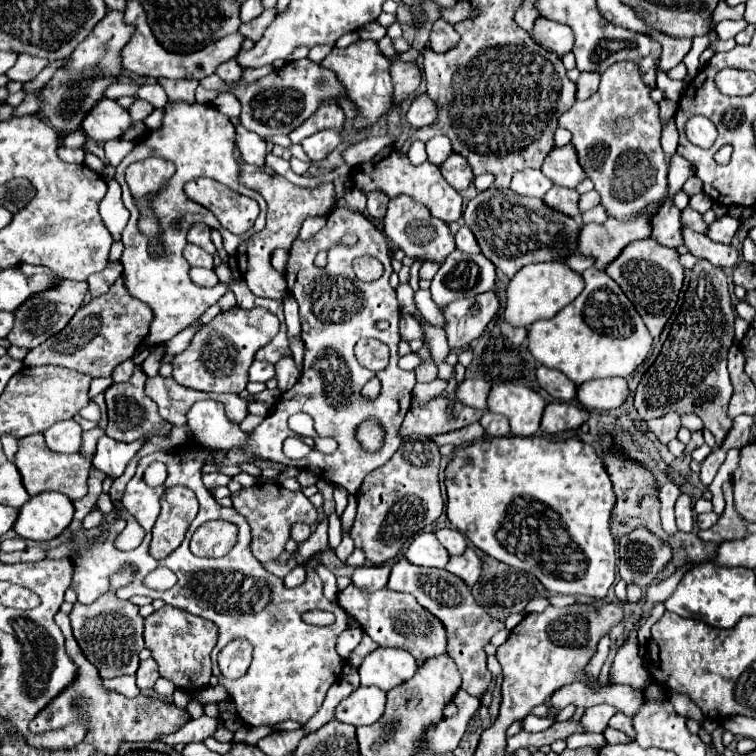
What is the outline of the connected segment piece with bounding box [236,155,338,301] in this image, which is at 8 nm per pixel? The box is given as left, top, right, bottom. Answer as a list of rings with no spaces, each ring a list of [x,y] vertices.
[[[238,155],[238,163],[240,163],[240,183],[244,183],[244,187],[250,187],[250,189],[258,191],[268,203],[266,229],[260,231],[260,233],[254,233],[236,251],[238,269],[240,269],[242,277],[246,279],[248,287],[254,295],[282,301],[288,295],[288,291],[286,291],[288,287],[286,287],[284,275],[274,271],[274,267],[270,265],[272,251],[278,249],[278,247],[290,249],[292,241],[298,235],[300,225],[304,223],[304,219],[308,219],[308,217],[328,217],[338,207],[338,201],[334,197],[334,183],[324,183],[318,189],[310,191],[310,189],[304,189],[304,187],[298,187],[298,185],[290,183],[282,175],[276,175],[276,171],[272,171],[268,167],[254,167],[254,165],[244,163],[240,155]]]

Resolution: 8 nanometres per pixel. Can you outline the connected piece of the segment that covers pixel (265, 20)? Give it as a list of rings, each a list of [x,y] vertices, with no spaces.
[[[266,9],[262,15],[258,15],[256,19],[248,21],[248,23],[242,23],[240,25],[240,33],[246,37],[246,39],[252,39],[252,41],[258,41],[264,33],[264,29],[272,23],[276,15],[276,9]]]

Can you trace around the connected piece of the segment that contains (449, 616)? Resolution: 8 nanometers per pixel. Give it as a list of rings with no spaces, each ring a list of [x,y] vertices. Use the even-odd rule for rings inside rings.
[[[400,559],[398,563],[392,565],[390,579],[388,579],[388,589],[392,591],[402,591],[402,593],[412,593],[416,601],[436,619],[446,629],[448,637],[448,655],[454,659],[458,665],[458,671],[462,675],[462,689],[468,691],[470,695],[482,699],[482,695],[488,691],[492,675],[486,669],[486,653],[484,645],[490,643],[492,635],[504,629],[504,621],[498,621],[490,617],[472,597],[470,587],[462,581],[456,579],[456,575],[448,573],[446,569],[428,569],[428,567],[416,567],[408,559]]]

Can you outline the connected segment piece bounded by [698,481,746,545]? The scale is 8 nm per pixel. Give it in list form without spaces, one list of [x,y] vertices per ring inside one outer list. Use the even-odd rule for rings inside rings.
[[[726,481],[722,485],[722,491],[726,502],[726,511],[722,513],[722,517],[718,519],[718,523],[714,527],[698,533],[698,537],[702,541],[710,541],[710,543],[718,543],[718,545],[724,543],[724,541],[742,539],[746,535],[746,525],[734,509],[732,482]]]

